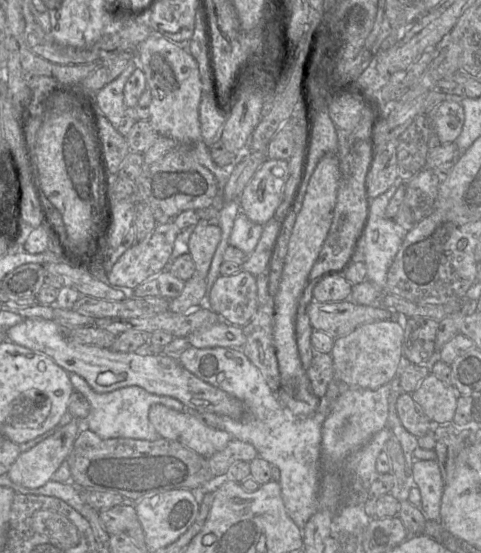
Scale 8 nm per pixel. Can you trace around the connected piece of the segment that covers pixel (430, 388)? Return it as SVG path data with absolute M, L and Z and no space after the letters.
M429 374L412 392L411 397L415 403L421 408L424 414L434 423L439 425L452 424L456 411L458 394L454 387L448 387L441 382L435 375Z

